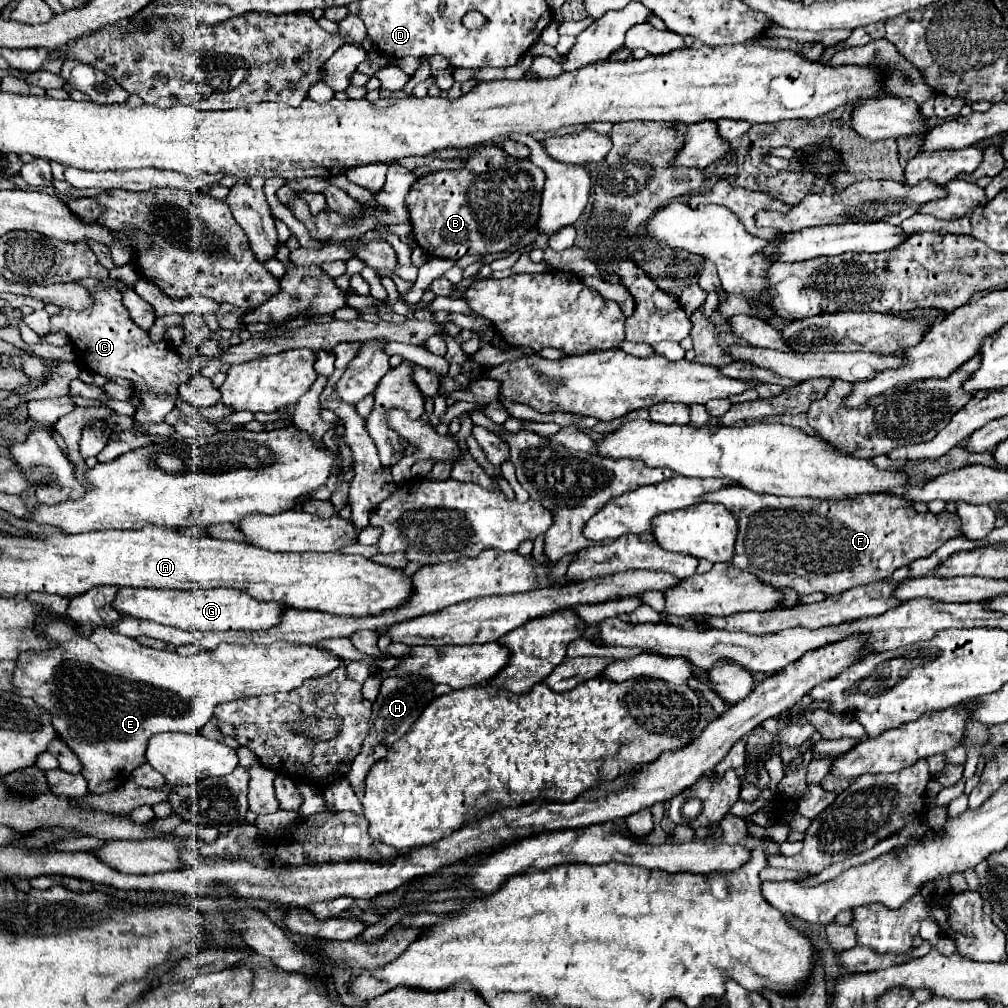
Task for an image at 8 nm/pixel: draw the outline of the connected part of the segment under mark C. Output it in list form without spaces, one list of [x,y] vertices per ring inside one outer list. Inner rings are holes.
[[[102,286],[92,292],[92,306],[86,310],[68,310],[62,308],[50,318],[50,334],[64,332],[72,344],[78,348],[80,362],[104,376],[104,378],[124,378],[132,384],[134,394],[128,402],[136,408],[132,420],[138,426],[160,424],[164,416],[176,406],[178,384],[188,380],[196,370],[186,362],[170,342],[150,340],[148,330],[136,326],[128,316],[128,310],[122,304],[122,294],[114,286]]]

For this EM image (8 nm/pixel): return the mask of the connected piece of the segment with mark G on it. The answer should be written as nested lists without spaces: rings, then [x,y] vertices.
[[[118,588],[112,608],[120,614],[130,614],[134,618],[146,618],[152,622],[160,622],[164,626],[180,628],[180,630],[196,630],[196,632],[224,632],[224,630],[264,630],[272,628],[280,622],[282,604],[276,602],[256,602],[244,592],[234,592],[234,588],[212,588],[212,590],[150,590],[150,588]]]

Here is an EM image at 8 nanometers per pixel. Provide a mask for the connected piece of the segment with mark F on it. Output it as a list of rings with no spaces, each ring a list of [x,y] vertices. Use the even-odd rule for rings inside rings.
[[[724,486],[716,492],[708,492],[700,496],[700,502],[720,502],[724,504],[738,522],[738,538],[734,546],[732,566],[738,570],[754,574],[760,582],[776,588],[792,588],[798,594],[824,592],[840,594],[848,588],[872,584],[888,578],[894,570],[908,566],[916,558],[930,556],[936,548],[940,548],[946,540],[960,536],[960,520],[950,512],[924,512],[918,514],[912,510],[912,504],[900,496],[890,494],[870,494],[870,496],[854,496],[844,500],[818,500],[818,498],[788,498],[788,496],[772,496],[758,494],[746,490],[742,486]]]

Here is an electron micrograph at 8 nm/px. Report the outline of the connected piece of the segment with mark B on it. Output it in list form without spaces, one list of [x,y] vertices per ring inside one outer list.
[[[494,144],[478,146],[462,162],[464,166],[458,170],[440,170],[420,176],[406,196],[406,206],[412,214],[414,238],[428,256],[458,260],[466,254],[502,252],[516,246],[532,226],[538,226],[544,188],[544,172],[540,168],[536,168],[528,158],[514,158]]]

